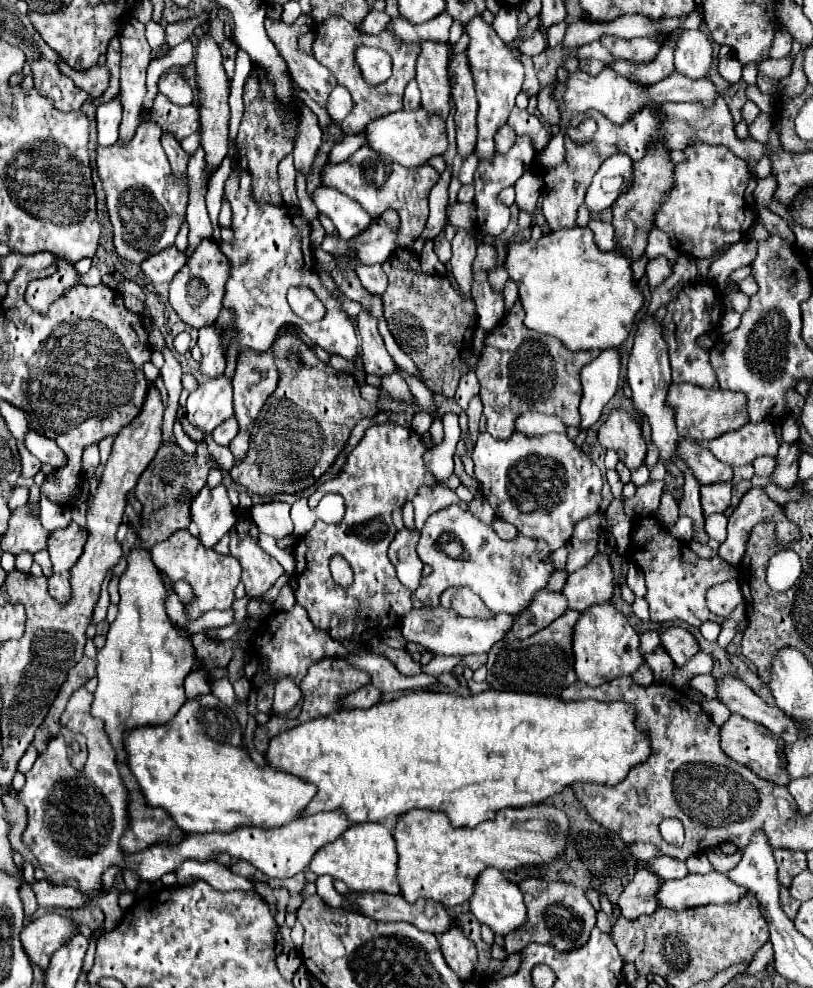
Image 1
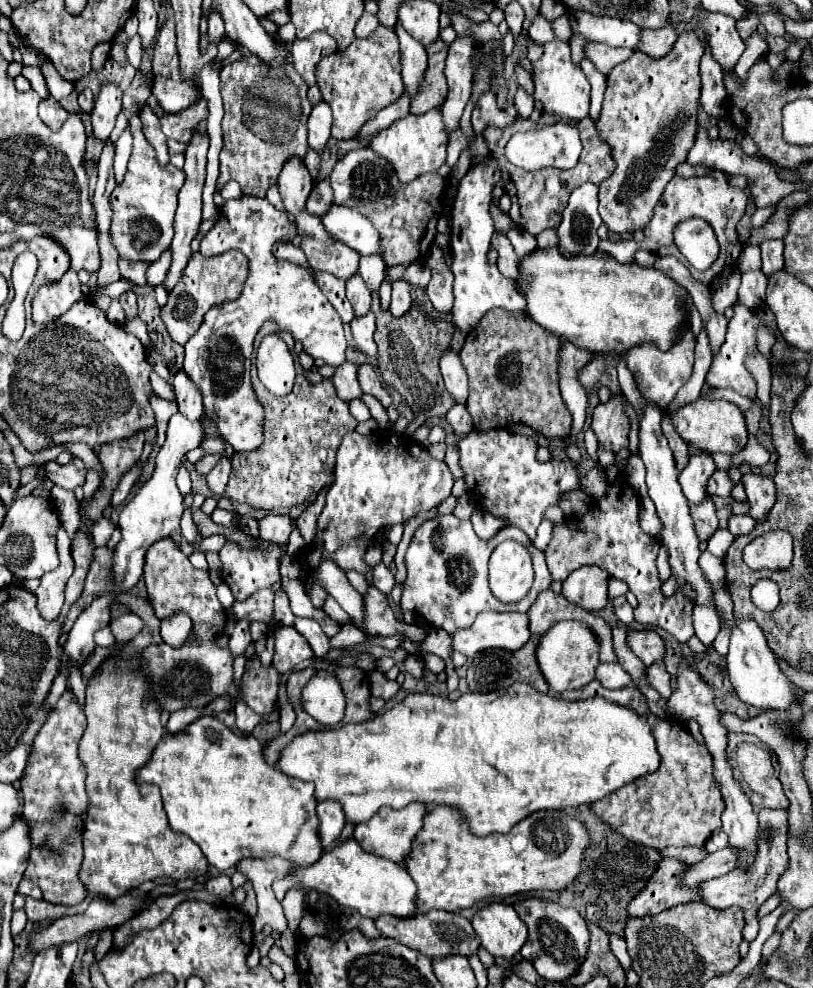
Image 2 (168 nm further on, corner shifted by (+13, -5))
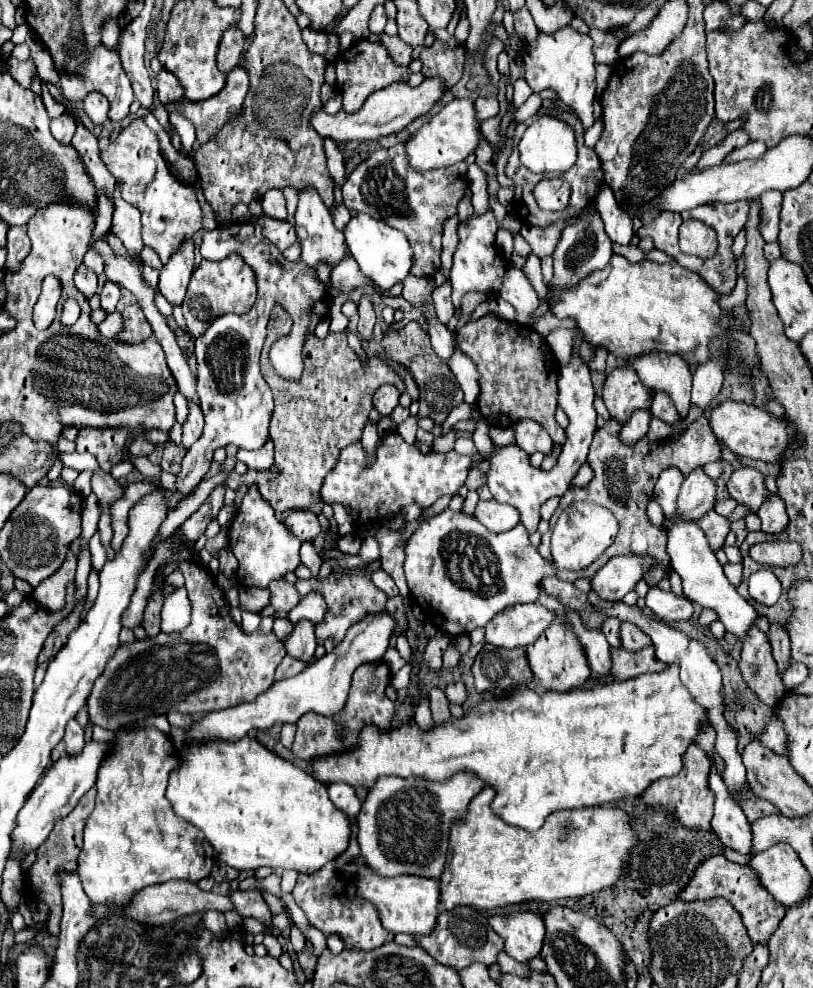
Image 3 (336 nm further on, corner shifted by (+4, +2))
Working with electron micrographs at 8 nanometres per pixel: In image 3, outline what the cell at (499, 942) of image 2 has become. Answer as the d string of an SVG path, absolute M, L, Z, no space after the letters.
M514 912L508 916L490 916L492 930L504 940L504 952L518 962L538 956L544 940L544 922L536 912Z

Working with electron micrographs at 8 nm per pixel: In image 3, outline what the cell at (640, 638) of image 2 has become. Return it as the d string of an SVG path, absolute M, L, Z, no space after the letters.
M624 622L620 628L620 636L622 636L622 646L626 650L642 650L646 646L652 644L650 636L646 636L642 630L638 630L638 626L634 626L632 622Z

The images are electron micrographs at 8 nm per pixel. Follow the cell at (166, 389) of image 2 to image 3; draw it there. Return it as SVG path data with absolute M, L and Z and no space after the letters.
M176 392L176 396L174 396L174 406L176 406L176 420L180 424L184 424L186 414L188 414L188 402L186 402L186 398L182 398L180 392Z

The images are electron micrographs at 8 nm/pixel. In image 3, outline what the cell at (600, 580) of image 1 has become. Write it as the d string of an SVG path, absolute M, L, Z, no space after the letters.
M614 556L592 576L592 592L604 602L620 602L652 564L650 558Z

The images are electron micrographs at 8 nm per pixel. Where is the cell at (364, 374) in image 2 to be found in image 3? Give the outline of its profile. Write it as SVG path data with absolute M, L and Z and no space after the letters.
M380 386L374 394L374 408L380 412L380 416L388 416L398 404L398 398L400 392L396 386Z

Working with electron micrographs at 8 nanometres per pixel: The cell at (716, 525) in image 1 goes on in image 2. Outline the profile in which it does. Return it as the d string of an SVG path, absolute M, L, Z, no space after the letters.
M703 551L699 565L701 565L705 577L709 577L713 589L719 589L719 587L725 585L725 565L723 565L723 559L711 555L709 551Z

